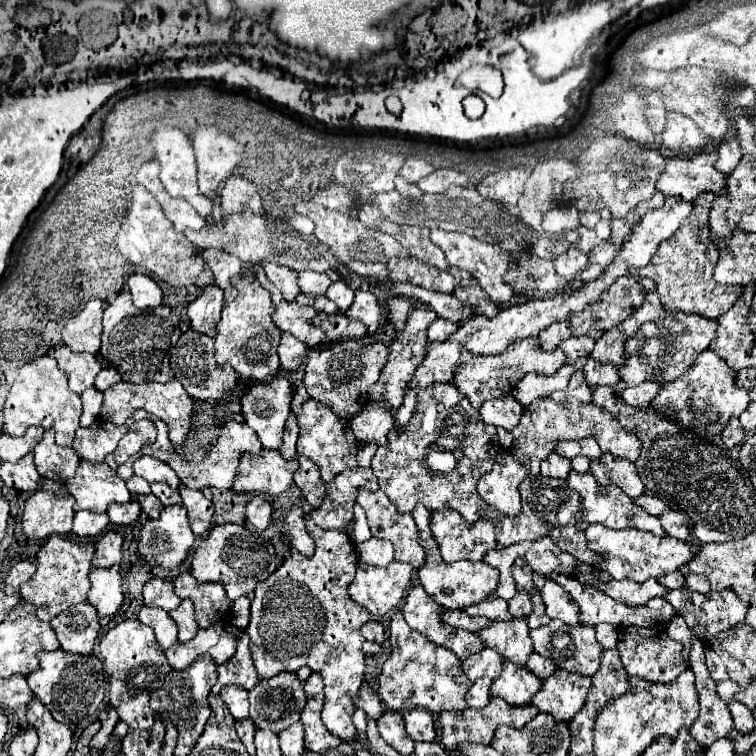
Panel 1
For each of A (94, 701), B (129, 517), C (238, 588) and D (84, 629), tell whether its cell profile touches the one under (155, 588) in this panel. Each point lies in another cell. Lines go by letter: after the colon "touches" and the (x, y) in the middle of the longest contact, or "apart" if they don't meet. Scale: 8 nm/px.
A: apart
B: apart
C: apart
D: apart

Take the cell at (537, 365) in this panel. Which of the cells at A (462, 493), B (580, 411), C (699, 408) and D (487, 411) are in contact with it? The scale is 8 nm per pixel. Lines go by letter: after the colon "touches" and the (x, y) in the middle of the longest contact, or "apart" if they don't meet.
A: touches (465, 395)
B: apart
C: apart
D: touches (494, 397)

